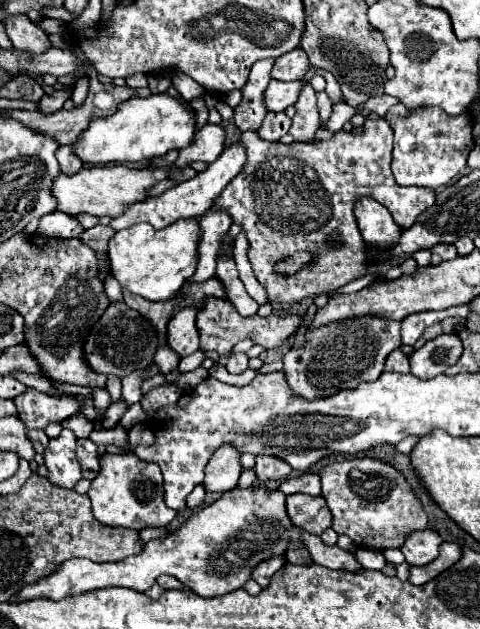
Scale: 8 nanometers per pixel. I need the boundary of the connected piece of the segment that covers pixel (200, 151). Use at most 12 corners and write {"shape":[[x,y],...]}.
{"shape":[[205,123],[177,165],[211,163],[225,149],[221,123]]}

